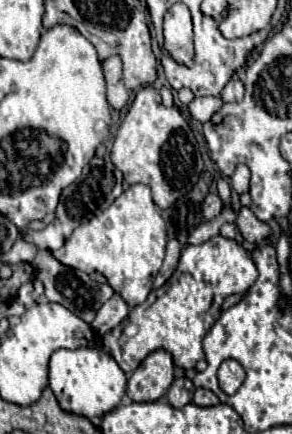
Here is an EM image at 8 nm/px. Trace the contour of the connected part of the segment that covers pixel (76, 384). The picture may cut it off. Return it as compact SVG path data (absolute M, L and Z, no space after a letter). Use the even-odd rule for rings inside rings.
M77 348L77 350L57 350L49 360L49 386L55 392L59 406L65 412L97 418L119 406L125 396L127 378L117 366L113 356L97 348Z

